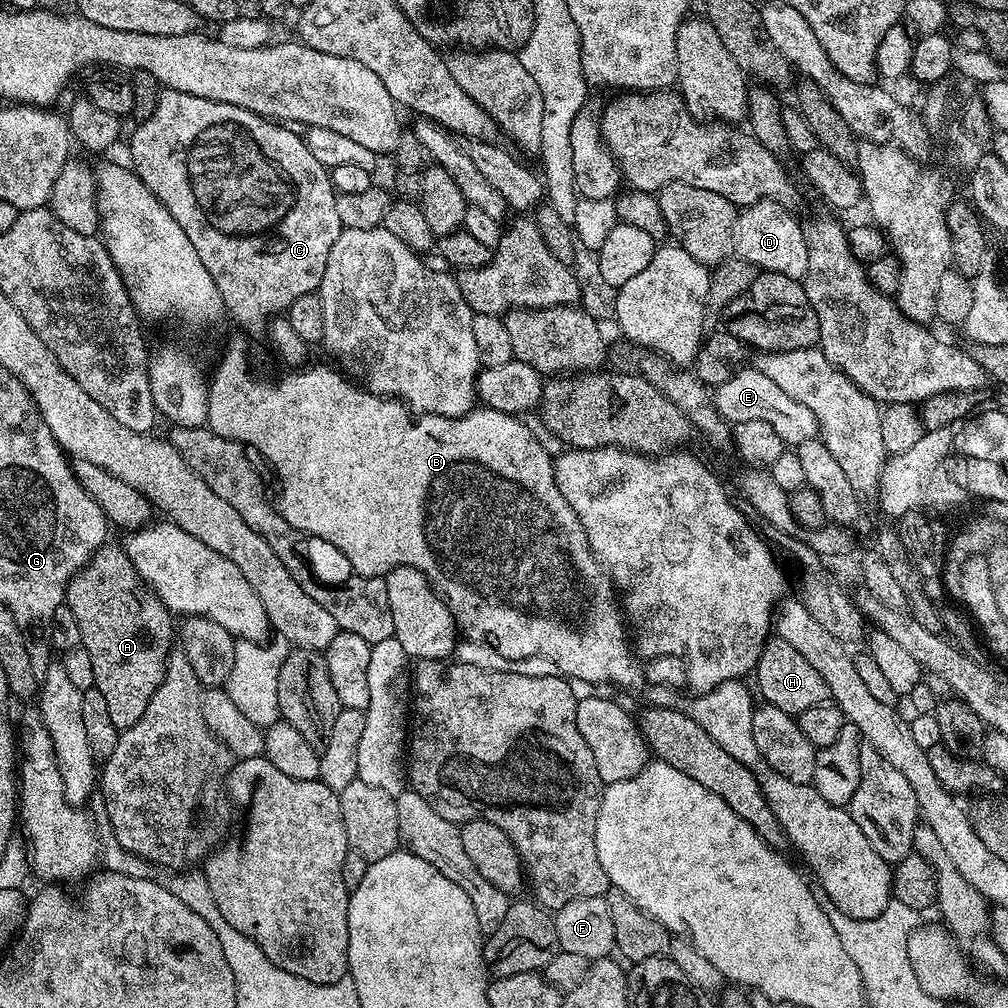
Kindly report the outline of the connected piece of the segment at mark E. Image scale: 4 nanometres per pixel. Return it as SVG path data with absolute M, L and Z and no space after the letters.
M754 366L741 367L729 380L715 385L714 403L717 414L728 421L729 425L734 426L738 422L766 422L786 446L799 446L821 435L818 418L814 418L814 414L810 414L802 402L794 402L786 390L780 389Z

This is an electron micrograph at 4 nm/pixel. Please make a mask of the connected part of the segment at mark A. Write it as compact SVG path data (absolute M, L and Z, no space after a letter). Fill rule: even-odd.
M112 543L101 544L73 576L66 602L78 622L80 644L94 666L94 687L106 698L114 726L123 730L146 714L146 706L162 682L168 653L174 648L174 616L140 579L123 547Z

